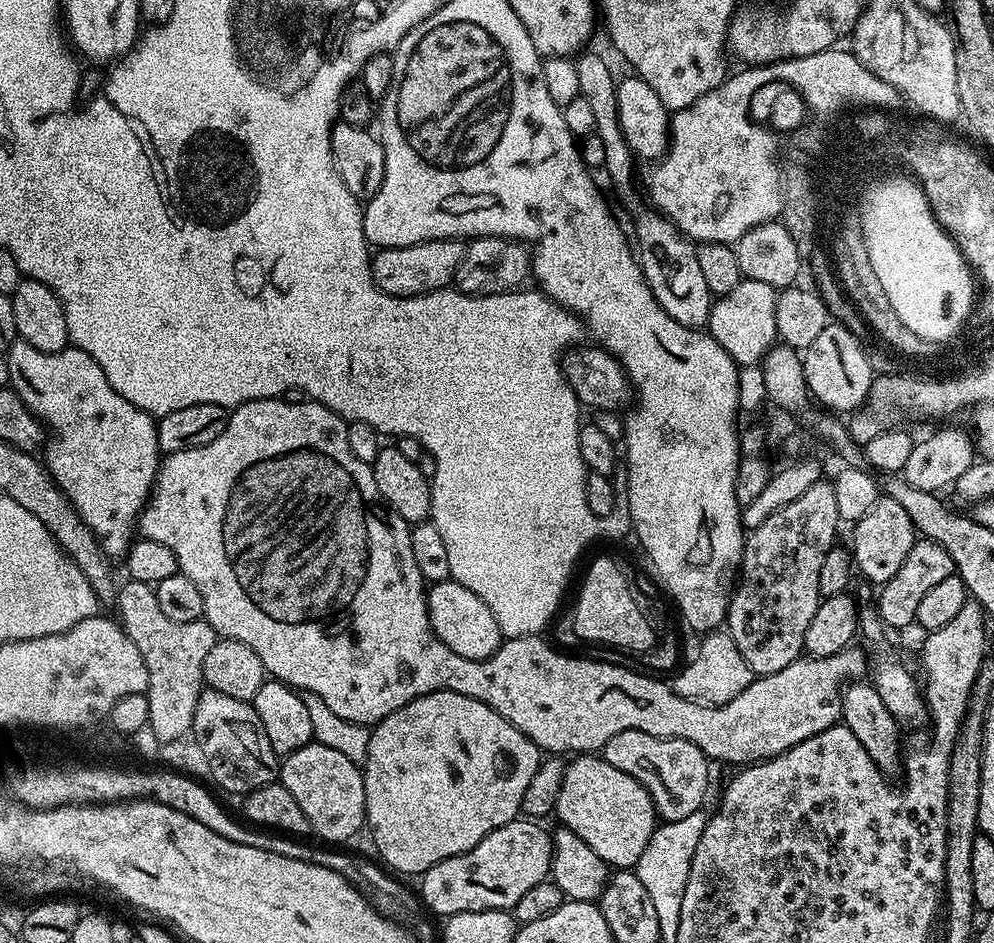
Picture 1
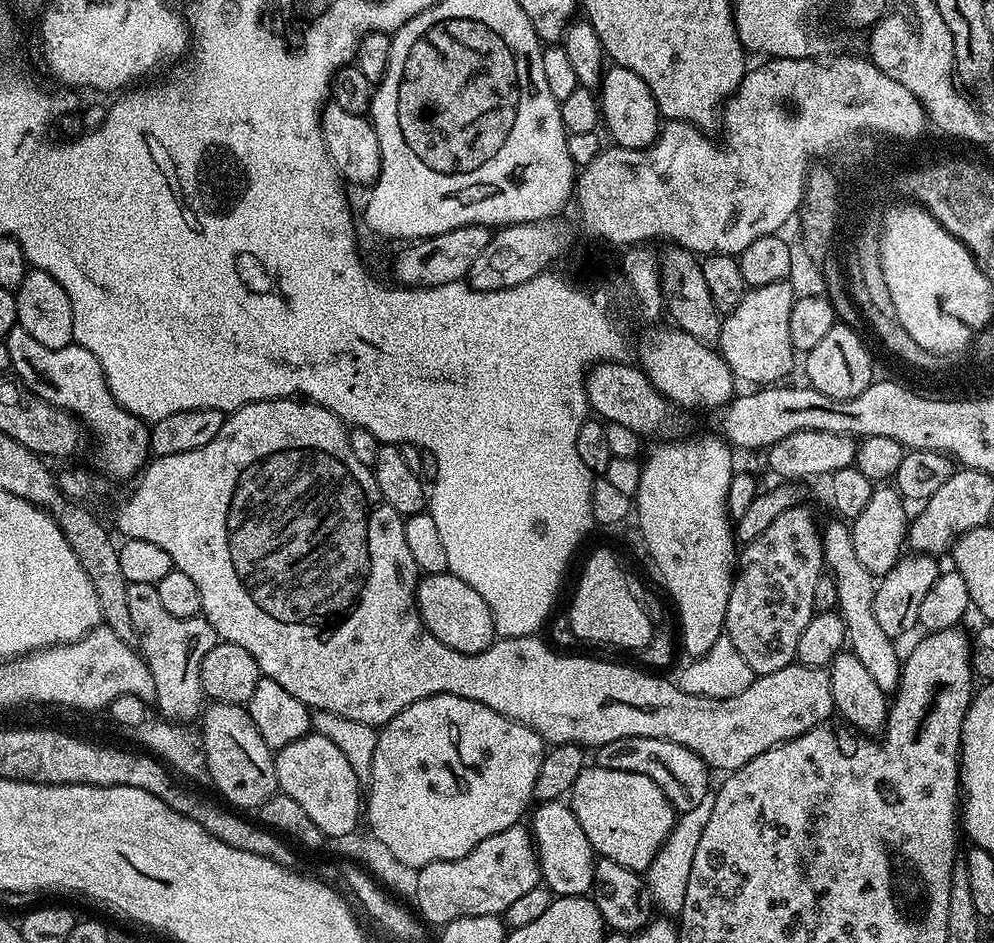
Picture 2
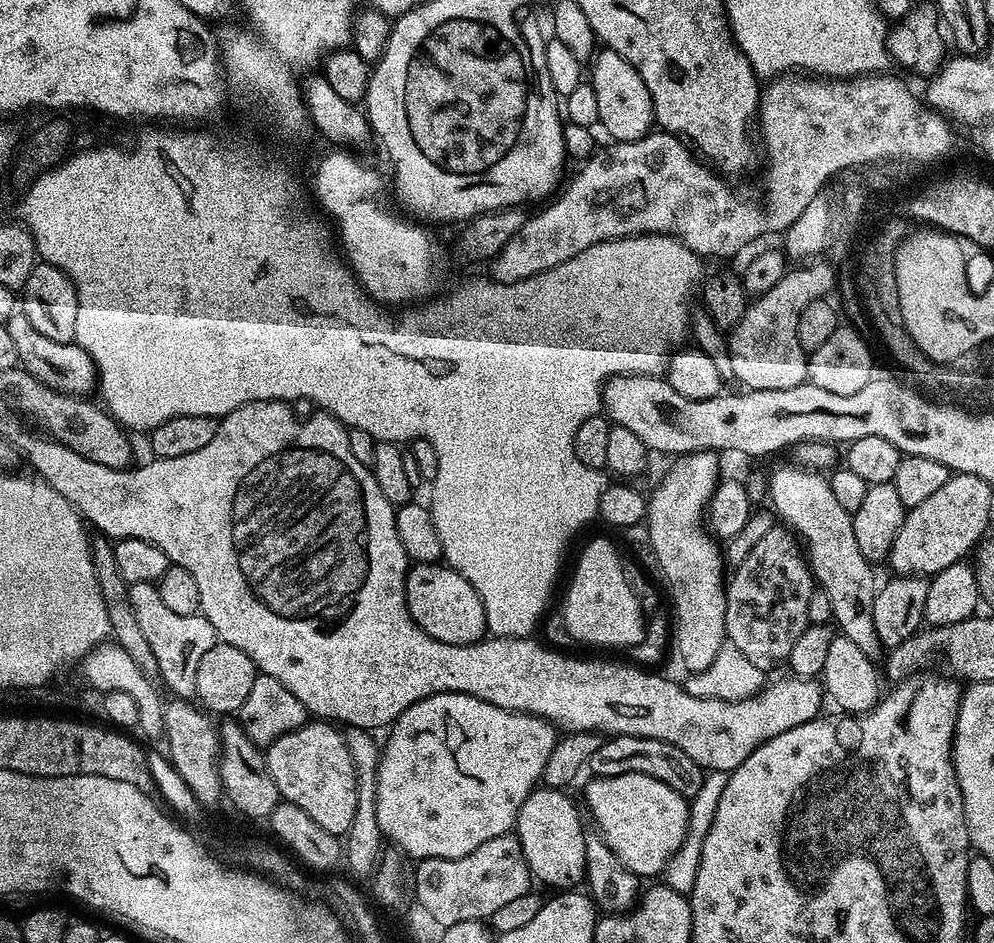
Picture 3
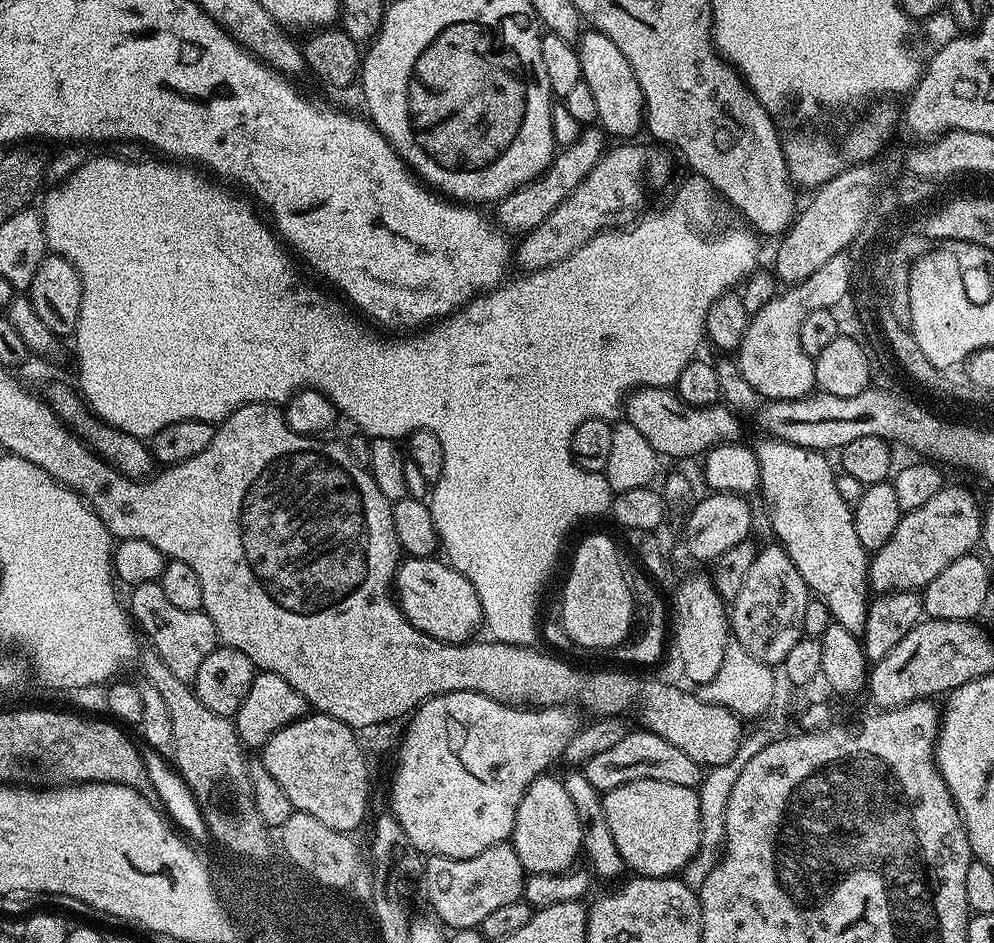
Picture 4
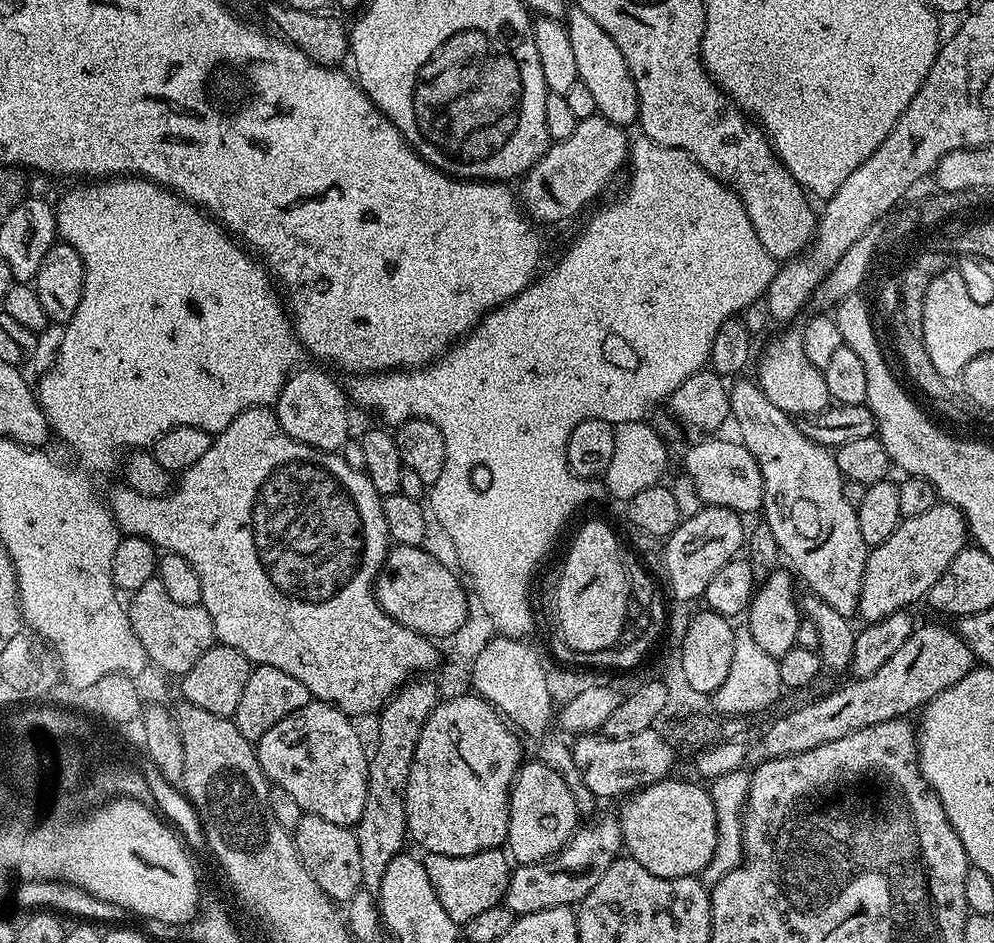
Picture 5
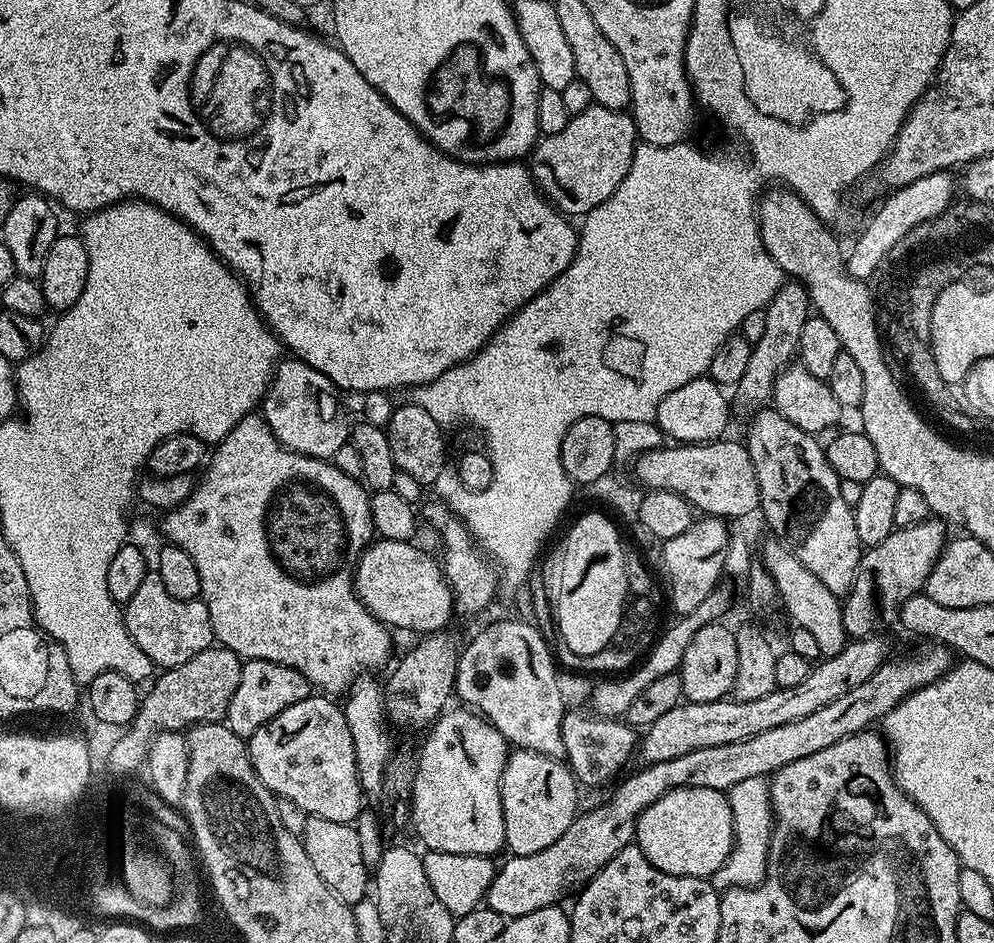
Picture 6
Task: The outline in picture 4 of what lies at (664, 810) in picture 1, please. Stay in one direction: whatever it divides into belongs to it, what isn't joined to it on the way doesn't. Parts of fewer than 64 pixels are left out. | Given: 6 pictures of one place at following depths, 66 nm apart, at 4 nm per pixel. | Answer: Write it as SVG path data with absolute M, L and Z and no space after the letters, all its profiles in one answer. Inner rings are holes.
M647 730L629 731L628 736L622 738L622 742L617 742L615 746L610 746L610 750L602 750L602 754L594 754L588 763L583 765L582 771L586 774L590 786L594 786L601 794L626 782L646 778L674 782L678 786L687 788L696 788L702 780L701 764L694 762L690 754L678 750L678 746L666 742L666 738Z

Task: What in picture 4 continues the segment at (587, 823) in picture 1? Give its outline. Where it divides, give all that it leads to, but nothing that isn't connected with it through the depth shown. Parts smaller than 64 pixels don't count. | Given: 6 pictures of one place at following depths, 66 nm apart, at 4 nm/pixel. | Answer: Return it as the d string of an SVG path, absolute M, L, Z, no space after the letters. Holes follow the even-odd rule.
M646 778L611 788L603 793L603 798L614 846L618 846L618 854L622 854L625 865L635 875L675 877L698 854L702 818L696 788Z

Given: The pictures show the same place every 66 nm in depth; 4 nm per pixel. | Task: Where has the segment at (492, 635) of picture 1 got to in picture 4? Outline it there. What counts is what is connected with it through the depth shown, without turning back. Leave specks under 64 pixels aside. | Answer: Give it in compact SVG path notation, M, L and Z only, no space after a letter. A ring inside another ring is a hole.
M408 556L401 559L396 567L396 579L394 581L394 595L397 604L400 605L406 617L414 627L430 634L435 640L441 640L447 644L462 644L469 639L468 636L476 627L481 627L482 613L480 611L480 599L474 590L474 586L457 568L445 562L436 560L432 556Z

